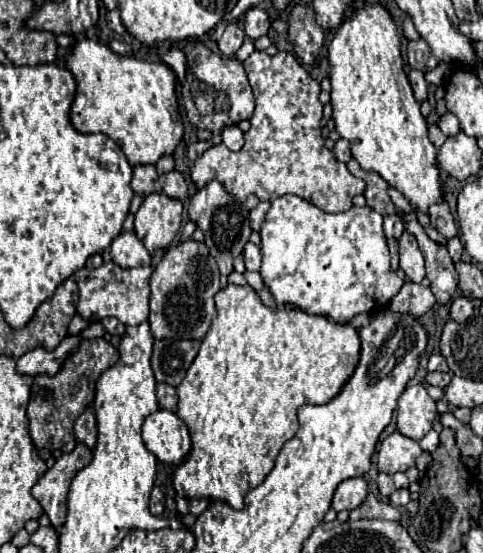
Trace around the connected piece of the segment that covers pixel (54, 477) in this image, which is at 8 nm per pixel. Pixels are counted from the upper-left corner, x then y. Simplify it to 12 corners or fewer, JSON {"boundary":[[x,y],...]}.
{"boundary":[[77,444],[33,486],[51,526],[67,516],[67,492],[73,476],[93,458]]}

